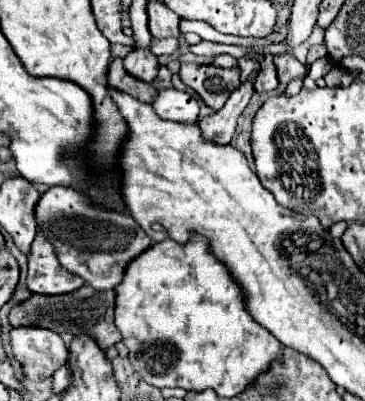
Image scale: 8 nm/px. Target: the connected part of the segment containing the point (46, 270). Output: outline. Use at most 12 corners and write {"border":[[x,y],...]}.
{"border":[[43,233],[31,245],[27,289],[63,295],[83,285]]}

